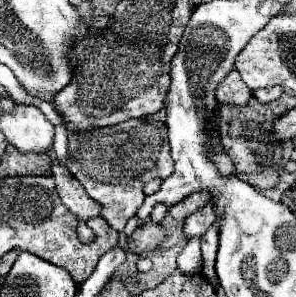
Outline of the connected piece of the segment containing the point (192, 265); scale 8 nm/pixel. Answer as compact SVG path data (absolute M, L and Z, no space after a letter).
M191 239L185 249L181 251L179 259L177 259L177 267L179 271L193 275L201 271L201 249L199 249L199 239Z

